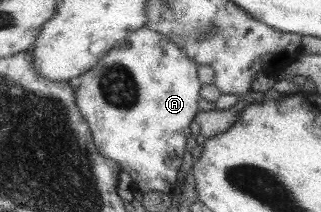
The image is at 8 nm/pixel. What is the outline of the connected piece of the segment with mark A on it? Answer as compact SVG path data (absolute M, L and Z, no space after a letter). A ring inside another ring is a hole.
M142 27L136 31L131 31L128 35L118 40L118 43L110 48L110 51L107 51L94 67L91 67L86 73L80 75L80 84L74 88L75 102L82 112L83 118L86 119L89 125L94 145L99 151L98 154L113 159L118 163L121 171L128 173L133 190L140 191L140 193L144 193L145 191L157 191L169 194L172 182L178 177L180 163L182 163L182 155L184 155L185 152L184 143L186 143L186 139L191 137L194 133L193 121L198 111L196 103L198 103L198 91L200 91L201 84L196 76L196 66L197 63L192 61L192 59L184 53L183 49L180 49L174 42L171 42L164 34L159 34L151 29Z

